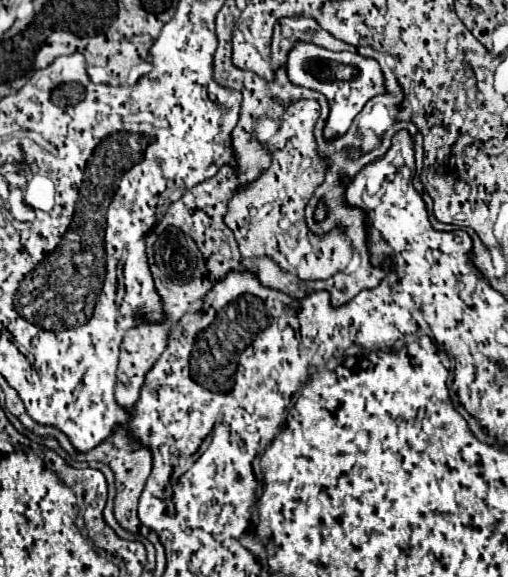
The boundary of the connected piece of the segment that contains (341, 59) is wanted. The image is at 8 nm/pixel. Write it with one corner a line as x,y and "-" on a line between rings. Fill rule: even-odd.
297,43
291,49
289,61
287,61
287,75
289,75
289,81
293,81
295,85
315,89
315,91
323,93
329,99
331,115
329,115
327,127
325,127
325,137
327,139
343,135
349,129
349,125
355,119
355,115
361,111
361,107
371,97
375,97
375,95
385,91
385,87
383,87
383,73
381,73
379,63
375,59
365,59
365,57
361,57
357,53
349,53
349,51
333,53
333,51
327,51
323,47
313,45
313,43
-
337,65
351,65
355,69
353,79
339,81
335,77

